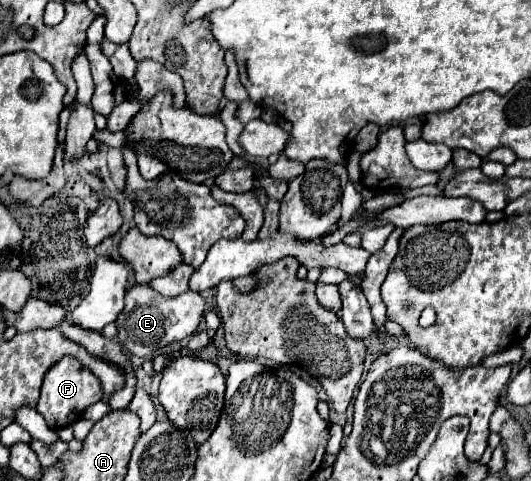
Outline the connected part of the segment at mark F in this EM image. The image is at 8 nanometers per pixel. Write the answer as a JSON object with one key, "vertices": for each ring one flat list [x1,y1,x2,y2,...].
{"vertices":[[62,356,44,374,42,392,40,392,40,400,38,400,36,408,44,416,48,428,60,430,60,428,66,428,66,426,78,422,82,418,84,410,88,406,96,404,98,400,102,400,102,388,100,388,98,378,88,368,84,368,78,358]]}

